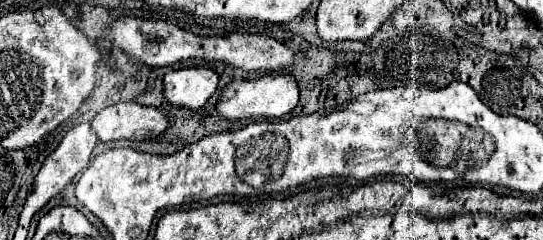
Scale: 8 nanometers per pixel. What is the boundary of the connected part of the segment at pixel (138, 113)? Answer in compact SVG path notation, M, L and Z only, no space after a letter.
M120 102L104 108L92 120L92 130L100 142L114 140L154 140L168 128L168 118L158 108L136 102Z

